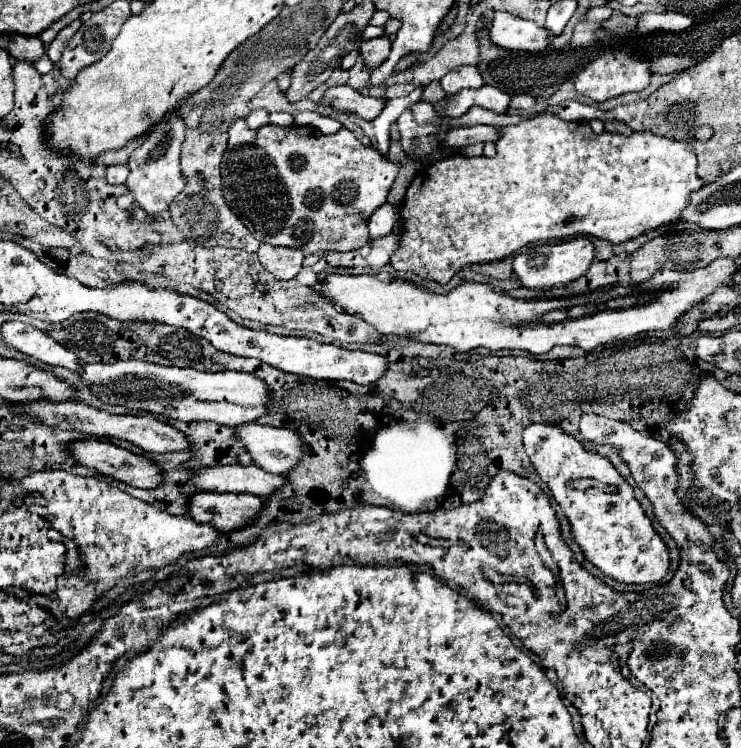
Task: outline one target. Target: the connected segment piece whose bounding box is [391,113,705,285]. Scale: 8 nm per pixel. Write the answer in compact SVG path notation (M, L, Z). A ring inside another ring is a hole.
M543 113L519 125L499 127L497 155L493 159L443 157L423 167L413 177L401 207L403 239L391 257L391 265L397 271L413 271L423 279L445 285L467 265L505 259L535 241L591 235L623 243L667 221L677 221L687 207L687 197L705 185L695 171L697 159L689 145L681 141L657 137L651 131L635 131L627 137L607 131L597 135L589 123L563 121L553 113ZM429 265L451 275L429 275Z

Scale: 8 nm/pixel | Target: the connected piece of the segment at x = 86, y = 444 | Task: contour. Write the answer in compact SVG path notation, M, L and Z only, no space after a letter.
M79 439L79 441L71 441L67 445L67 453L71 453L71 457L87 467L93 469L105 477L113 477L125 485L133 485L133 487L141 487L141 489L153 489L161 483L161 471L153 465L151 459L143 457L143 455L135 455L131 451L125 451L109 441L99 441L99 439Z

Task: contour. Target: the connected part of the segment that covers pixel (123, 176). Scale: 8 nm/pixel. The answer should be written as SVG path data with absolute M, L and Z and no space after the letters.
M111 165L107 167L107 181L109 183L125 183L129 177L127 165Z

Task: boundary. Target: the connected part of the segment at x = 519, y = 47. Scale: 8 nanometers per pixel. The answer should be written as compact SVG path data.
M495 11L489 39L493 45L509 51L543 51L549 43L549 33L533 21L515 21L511 13Z

